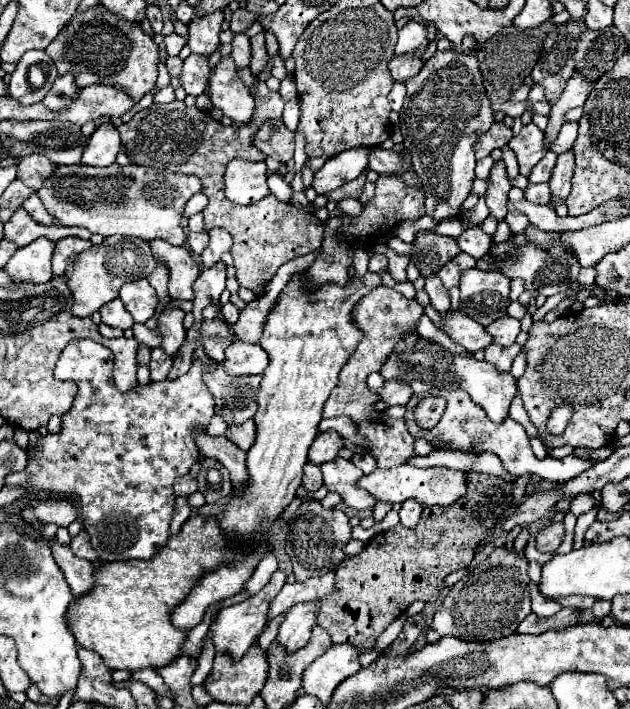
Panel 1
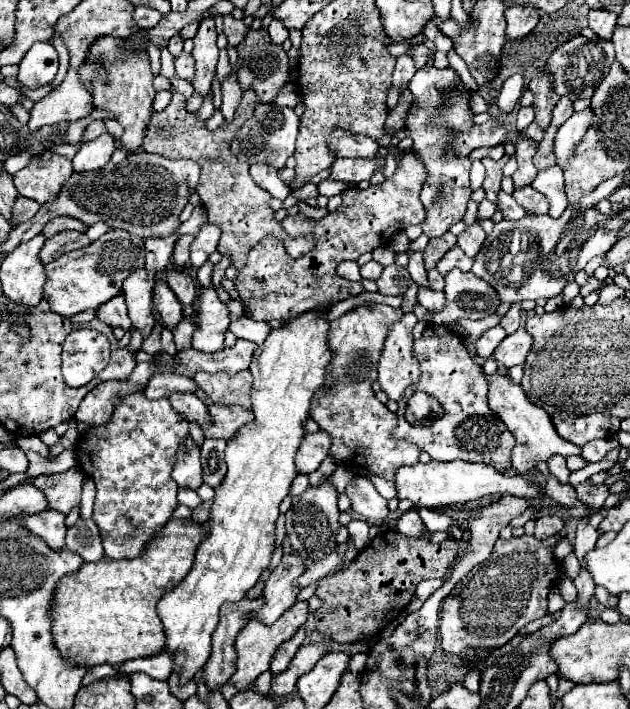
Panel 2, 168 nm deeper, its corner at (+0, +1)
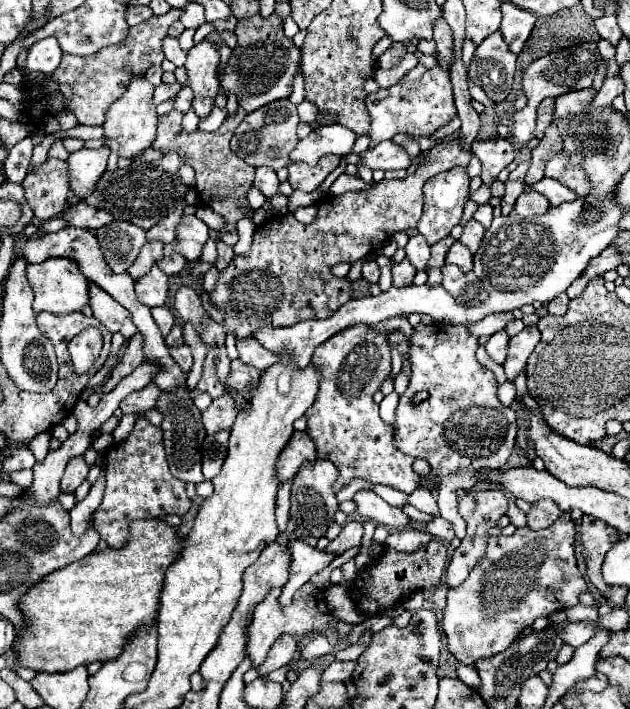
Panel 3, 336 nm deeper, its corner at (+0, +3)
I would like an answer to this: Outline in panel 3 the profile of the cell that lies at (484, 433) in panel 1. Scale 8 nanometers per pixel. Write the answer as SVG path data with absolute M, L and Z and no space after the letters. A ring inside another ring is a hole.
M419 323L411 339L413 375L407 391L399 399L395 413L395 447L411 457L429 461L441 479L437 493L439 513L455 527L459 539L465 537L465 521L457 511L457 491L475 485L475 471L481 467L501 469L515 447L515 413L497 399L495 375L475 359L477 337L463 325ZM415 391L427 391L429 399L411 405Z

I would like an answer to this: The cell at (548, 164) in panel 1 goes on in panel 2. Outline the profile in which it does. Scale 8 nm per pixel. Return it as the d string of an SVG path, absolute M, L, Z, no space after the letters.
M551 167L541 171L535 181L531 183L533 189L541 191L547 199L549 199L549 215L551 217L559 217L565 207L567 207L567 195L565 195L565 187L563 187L563 171L561 167Z

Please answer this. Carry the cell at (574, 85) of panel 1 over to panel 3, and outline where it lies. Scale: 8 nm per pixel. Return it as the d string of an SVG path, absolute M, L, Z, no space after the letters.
M555 121L547 127L545 131L545 137L541 139L541 143L533 149L533 157L531 157L531 167L525 175L525 181L527 185L533 185L535 181L539 181L543 177L543 171L545 171L545 163L547 159L553 155L553 153L559 153L563 149L563 139L557 131L557 125Z

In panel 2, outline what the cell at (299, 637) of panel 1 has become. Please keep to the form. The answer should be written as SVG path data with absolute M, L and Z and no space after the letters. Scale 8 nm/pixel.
M301 629L301 631L297 631L291 639L287 639L281 647L277 647L277 651L275 651L275 655L273 655L273 661L271 661L271 673L277 675L277 673L285 671L285 669L289 667L291 659L295 657L297 649L299 649L303 643L305 643L305 631Z

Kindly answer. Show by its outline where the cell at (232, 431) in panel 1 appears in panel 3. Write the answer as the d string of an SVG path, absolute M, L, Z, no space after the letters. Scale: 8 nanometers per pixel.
M229 393L213 399L213 403L203 411L203 417L201 417L207 435L213 435L223 429L231 429L237 413L239 413L239 407L235 405L235 399Z

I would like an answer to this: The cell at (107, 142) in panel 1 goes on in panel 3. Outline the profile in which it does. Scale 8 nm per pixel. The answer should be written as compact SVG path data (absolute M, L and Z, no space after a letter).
M99 147L99 149L79 149L69 155L69 175L71 175L71 189L73 193L83 199L87 193L91 193L95 181L101 177L101 173L107 167L107 157L109 157L109 147Z

